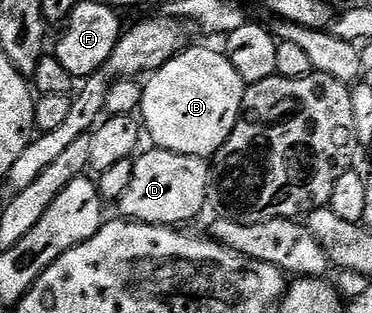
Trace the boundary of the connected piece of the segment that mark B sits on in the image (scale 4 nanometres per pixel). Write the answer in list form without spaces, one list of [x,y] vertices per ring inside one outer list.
[[[185,48],[184,52],[172,57],[162,68],[155,70],[147,78],[148,82],[146,80],[143,82],[144,94],[140,100],[138,113],[142,118],[143,132],[147,136],[148,133],[152,136],[151,144],[155,148],[174,151],[178,155],[194,155],[210,159],[220,150],[222,143],[230,139],[240,119],[240,108],[246,86],[238,71],[234,71],[227,56],[219,48],[216,49]]]

